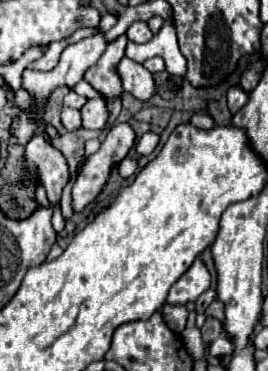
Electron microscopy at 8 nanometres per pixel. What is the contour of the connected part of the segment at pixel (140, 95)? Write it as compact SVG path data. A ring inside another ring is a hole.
M125 57L117 69L119 69L119 75L123 79L123 91L131 93L135 99L147 103L153 95L157 95L159 89L155 85L153 73L147 71L143 65Z

